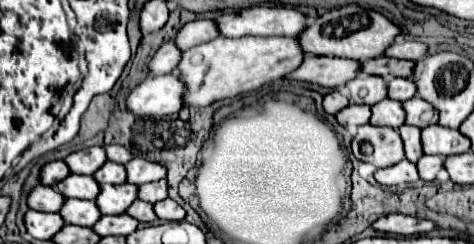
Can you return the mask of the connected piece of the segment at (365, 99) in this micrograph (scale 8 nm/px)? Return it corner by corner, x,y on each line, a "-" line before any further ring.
358,73
348,85
350,91
350,103
366,103
366,105
376,105
378,101
386,99
386,79
384,77
374,77
368,73

